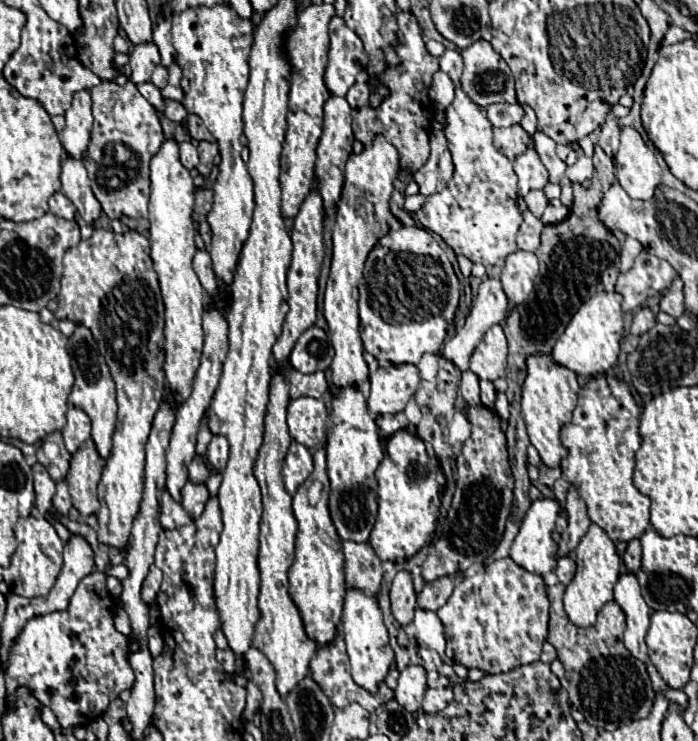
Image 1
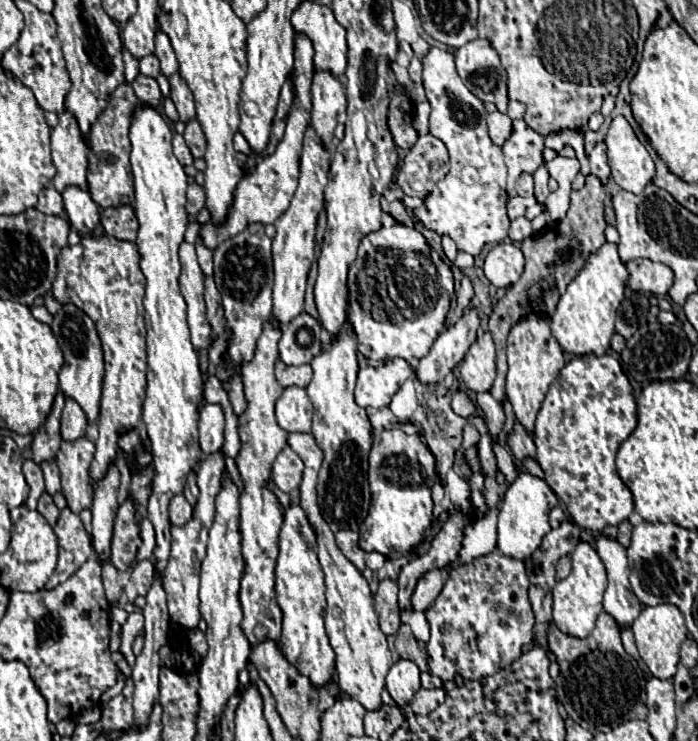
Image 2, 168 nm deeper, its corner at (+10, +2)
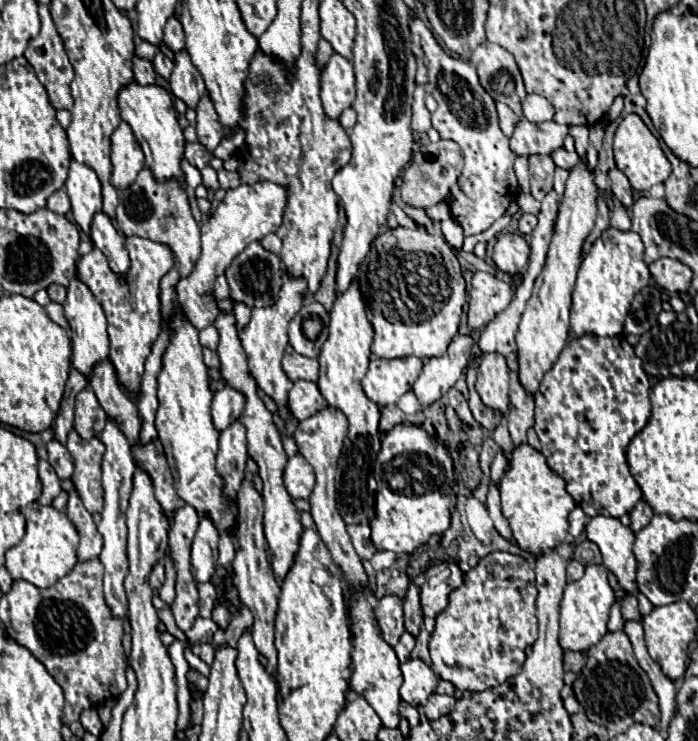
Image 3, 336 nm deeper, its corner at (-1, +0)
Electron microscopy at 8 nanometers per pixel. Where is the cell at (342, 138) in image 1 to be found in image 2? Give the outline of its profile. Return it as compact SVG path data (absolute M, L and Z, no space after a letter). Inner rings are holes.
M315 72L311 86L311 126L317 132L325 148L331 146L333 130L337 126L337 116L347 108L345 86L329 72Z

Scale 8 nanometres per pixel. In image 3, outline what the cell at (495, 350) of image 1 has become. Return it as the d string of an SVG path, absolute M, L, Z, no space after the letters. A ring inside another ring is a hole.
M484 354L478 370L476 392L484 406L498 410L500 414L508 410L508 372L502 354Z

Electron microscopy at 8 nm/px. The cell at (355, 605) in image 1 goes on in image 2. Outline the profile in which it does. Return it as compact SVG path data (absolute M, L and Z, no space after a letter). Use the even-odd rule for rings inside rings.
M289 434L287 444L305 462L303 482L301 482L301 508L307 512L307 518L315 528L317 544L319 544L319 562L325 572L325 584L327 584L325 628L327 628L327 636L331 640L331 646L335 650L337 682L349 698L361 702L367 710L377 710L381 706L381 690L385 686L385 676L387 676L387 670L391 668L391 652L387 648L385 634L379 628L379 620L377 620L377 614L373 608L371 590L369 590L363 574L341 554L341 550L335 544L333 532L329 530L327 522L319 514L315 484L317 484L317 474L321 468L323 452L317 448L315 438L311 434Z

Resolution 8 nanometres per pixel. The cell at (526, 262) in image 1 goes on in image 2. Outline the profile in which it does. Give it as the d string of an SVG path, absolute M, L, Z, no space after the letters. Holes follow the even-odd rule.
M501 242L485 258L485 276L493 286L509 288L521 278L523 266L525 258L521 248L513 242Z

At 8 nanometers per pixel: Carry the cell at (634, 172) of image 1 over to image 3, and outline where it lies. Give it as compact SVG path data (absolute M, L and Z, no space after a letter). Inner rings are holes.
M628 114L620 122L620 126L614 134L614 160L616 160L616 168L622 174L626 174L632 188L638 192L646 192L654 184L664 182L672 172L672 166L670 166L668 158L664 156L658 138L648 130L648 126L642 122L642 118L638 114Z

